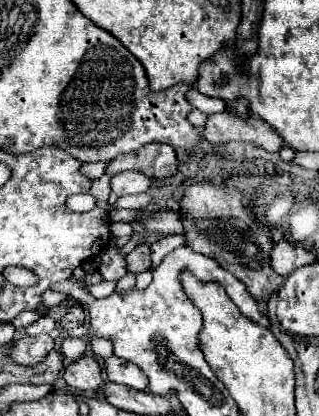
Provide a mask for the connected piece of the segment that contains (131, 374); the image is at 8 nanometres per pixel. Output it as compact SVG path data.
M113 355L113 357L105 359L105 371L107 371L109 381L113 381L113 383L123 383L127 387L141 389L141 391L147 389L147 375L139 369L139 365L131 363L131 361L123 361Z

